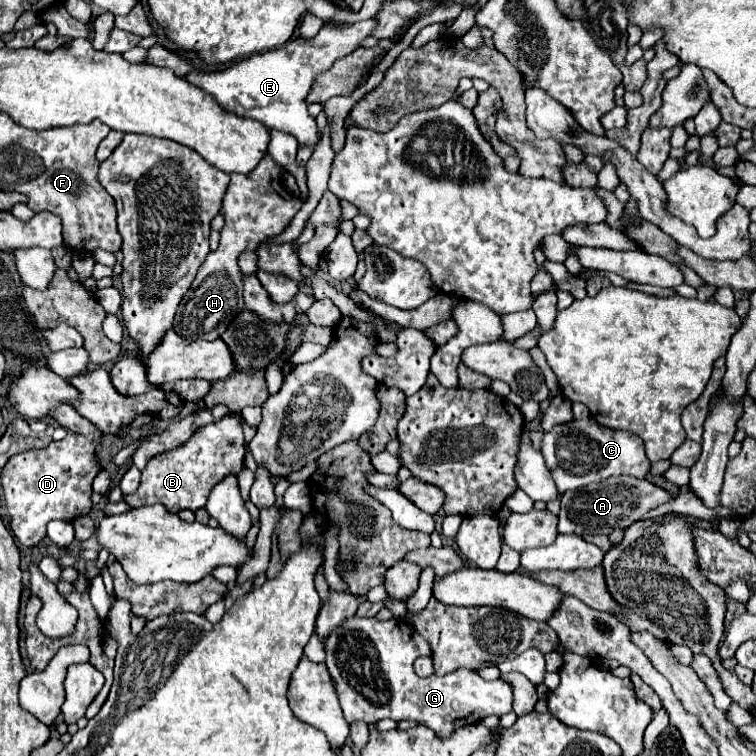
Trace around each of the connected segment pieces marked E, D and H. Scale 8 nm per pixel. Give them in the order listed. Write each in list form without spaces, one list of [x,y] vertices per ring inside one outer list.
[[[373,20],[355,24],[325,22],[313,38],[297,38],[277,50],[241,58],[227,70],[193,72],[187,76],[187,80],[215,96],[217,102],[225,106],[225,110],[235,112],[237,116],[259,120],[271,130],[275,128],[279,132],[291,134],[297,138],[299,146],[315,146],[319,142],[319,128],[305,104],[309,86],[313,84],[315,76],[329,70],[337,58],[353,52],[359,42],[369,36],[369,28],[373,28]]]
[[[67,434],[46,448],[31,449],[12,456],[1,472],[1,486],[7,510],[11,514],[11,530],[15,538],[31,548],[45,538],[51,520],[71,522],[91,512],[91,484],[101,470],[95,446],[89,438]]]
[[[267,154],[261,164],[249,174],[231,174],[231,184],[223,198],[221,214],[225,216],[225,226],[221,230],[221,244],[215,252],[209,252],[201,264],[189,292],[183,296],[177,316],[173,320],[173,330],[185,340],[215,340],[225,332],[229,320],[245,308],[241,300],[241,270],[237,266],[237,256],[243,250],[255,250],[259,242],[281,234],[293,216],[301,208],[301,200],[287,192],[281,184],[283,170]]]

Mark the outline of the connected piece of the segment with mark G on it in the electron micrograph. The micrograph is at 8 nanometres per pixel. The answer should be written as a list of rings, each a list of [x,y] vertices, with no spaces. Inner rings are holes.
[[[351,616],[343,620],[329,636],[325,638],[325,654],[327,654],[327,668],[331,678],[335,680],[335,690],[339,694],[339,704],[343,710],[343,718],[351,724],[355,720],[363,720],[365,724],[377,724],[383,718],[391,720],[417,720],[419,724],[425,724],[433,728],[439,736],[449,736],[449,732],[455,732],[461,726],[481,722],[485,716],[503,716],[513,710],[513,688],[505,684],[503,680],[483,680],[477,672],[467,668],[457,668],[447,676],[433,676],[433,678],[419,678],[413,672],[413,662],[419,656],[431,656],[429,644],[413,632],[409,624],[403,620],[387,620],[381,622],[377,618],[359,618]]]

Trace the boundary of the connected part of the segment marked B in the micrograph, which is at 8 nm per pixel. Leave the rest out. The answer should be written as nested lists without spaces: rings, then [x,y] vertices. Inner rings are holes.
[[[225,416],[219,422],[201,426],[193,432],[193,436],[183,442],[181,446],[173,448],[171,452],[163,452],[153,456],[145,470],[141,472],[139,488],[123,496],[123,500],[131,508],[147,506],[147,504],[163,504],[171,514],[181,510],[197,512],[205,506],[211,488],[229,474],[239,474],[243,468],[245,456],[245,440],[243,440],[243,426],[237,416]]]

